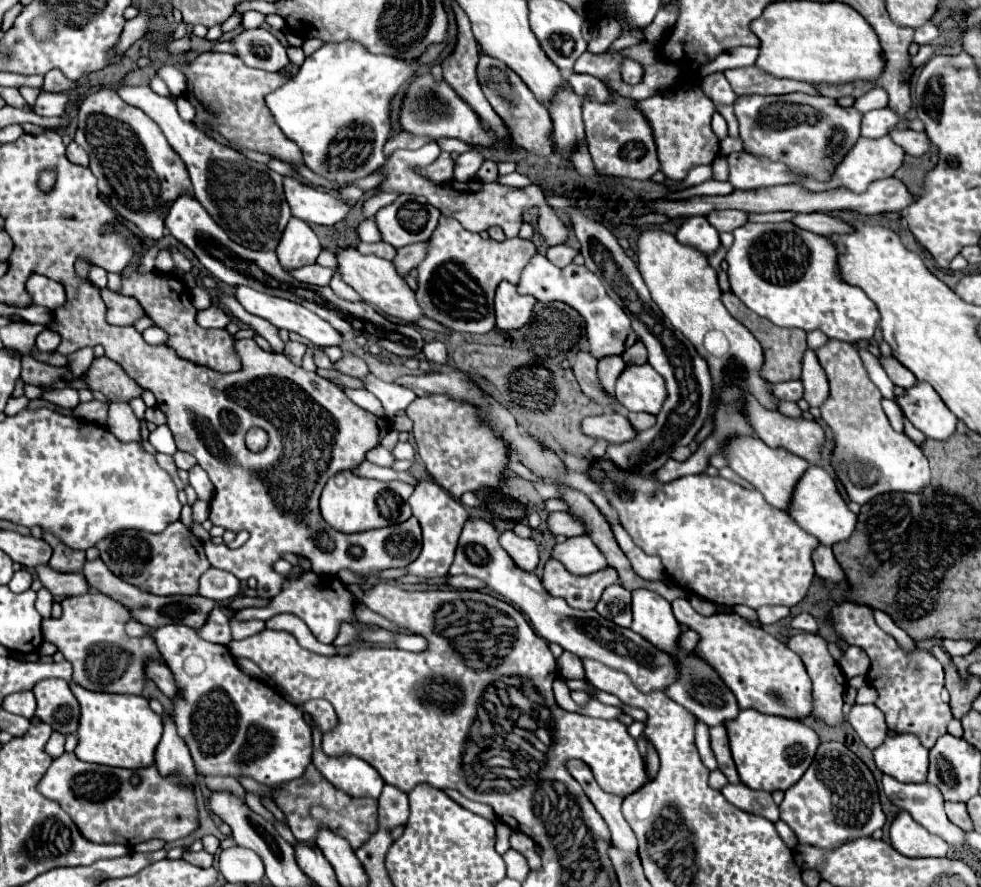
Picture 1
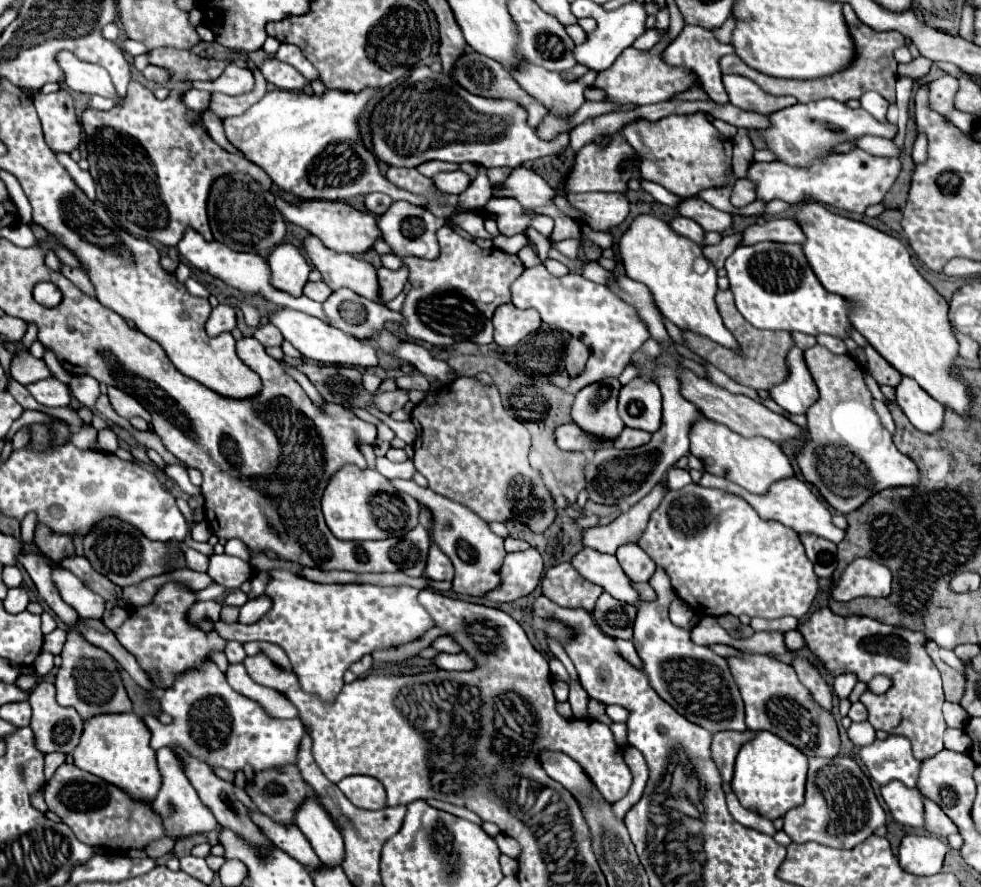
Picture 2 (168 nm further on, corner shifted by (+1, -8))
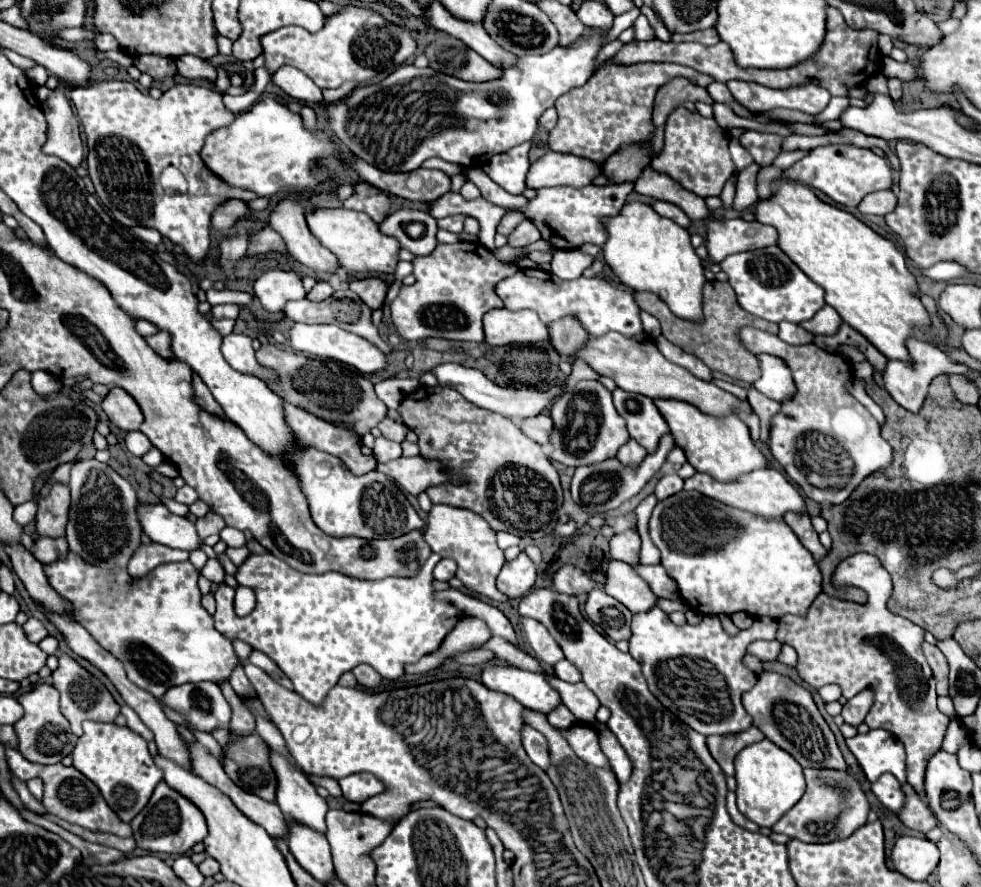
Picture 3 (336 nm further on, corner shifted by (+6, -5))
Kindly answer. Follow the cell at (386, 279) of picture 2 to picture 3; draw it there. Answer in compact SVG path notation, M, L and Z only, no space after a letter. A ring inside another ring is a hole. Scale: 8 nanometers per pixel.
M370 277L370 279L360 279L360 281L352 281L350 289L372 309L380 309L384 305L384 297L386 297L386 283L382 279Z

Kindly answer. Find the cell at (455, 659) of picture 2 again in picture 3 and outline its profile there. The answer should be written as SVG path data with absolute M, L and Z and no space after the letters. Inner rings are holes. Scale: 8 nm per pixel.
M486 667L482 671L480 681L498 693L506 693L514 697L518 703L532 711L540 711L548 715L556 707L562 705L560 693L548 683L548 679L540 673L530 673L516 667Z

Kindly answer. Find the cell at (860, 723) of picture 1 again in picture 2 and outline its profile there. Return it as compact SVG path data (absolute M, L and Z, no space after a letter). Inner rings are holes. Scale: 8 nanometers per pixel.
M865 720L865 722L853 722L849 726L849 738L855 746L871 746L875 742L875 730L871 728L871 724Z

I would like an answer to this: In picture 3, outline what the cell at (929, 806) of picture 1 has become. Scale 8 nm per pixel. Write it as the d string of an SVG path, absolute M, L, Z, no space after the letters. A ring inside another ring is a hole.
M884 773L878 777L878 781L874 781L874 785L870 787L874 791L874 795L878 797L878 801L888 807L890 811L898 811L900 805L904 803L904 793L900 789L900 783L896 781L896 777L892 773Z

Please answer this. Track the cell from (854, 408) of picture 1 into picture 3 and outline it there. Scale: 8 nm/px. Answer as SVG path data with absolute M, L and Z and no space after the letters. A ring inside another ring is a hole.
M742 327L738 331L740 343L754 355L760 353L768 353L774 357L780 357L792 371L794 377L794 385L796 385L796 393L794 397L782 401L780 411L772 417L770 421L770 451L772 457L784 467L788 467L788 477L800 485L800 489L804 491L806 497L814 499L816 503L826 503L826 505L838 505L844 503L848 499L848 495L856 489L856 485L860 485L860 481L864 481L864 477L868 477L868 473L874 473L876 469L882 469L884 465L888 465L888 461L892 459L892 447L882 439L880 435L880 425L878 421L868 413L866 407L862 407L846 389L846 381L852 377L850 371L850 363L844 361L840 355L830 355L826 351L822 351L820 347L816 347L814 343L808 345L788 345L784 341L778 339L778 335L770 335L766 331L754 329L754 327Z

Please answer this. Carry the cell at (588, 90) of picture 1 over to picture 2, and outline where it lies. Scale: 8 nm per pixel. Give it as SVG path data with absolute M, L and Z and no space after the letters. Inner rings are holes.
M705 112L671 114L657 122L639 118L623 126L621 134L641 156L641 176L681 198L695 196L711 186L721 186L725 182L725 170L731 170L733 144L717 132Z

